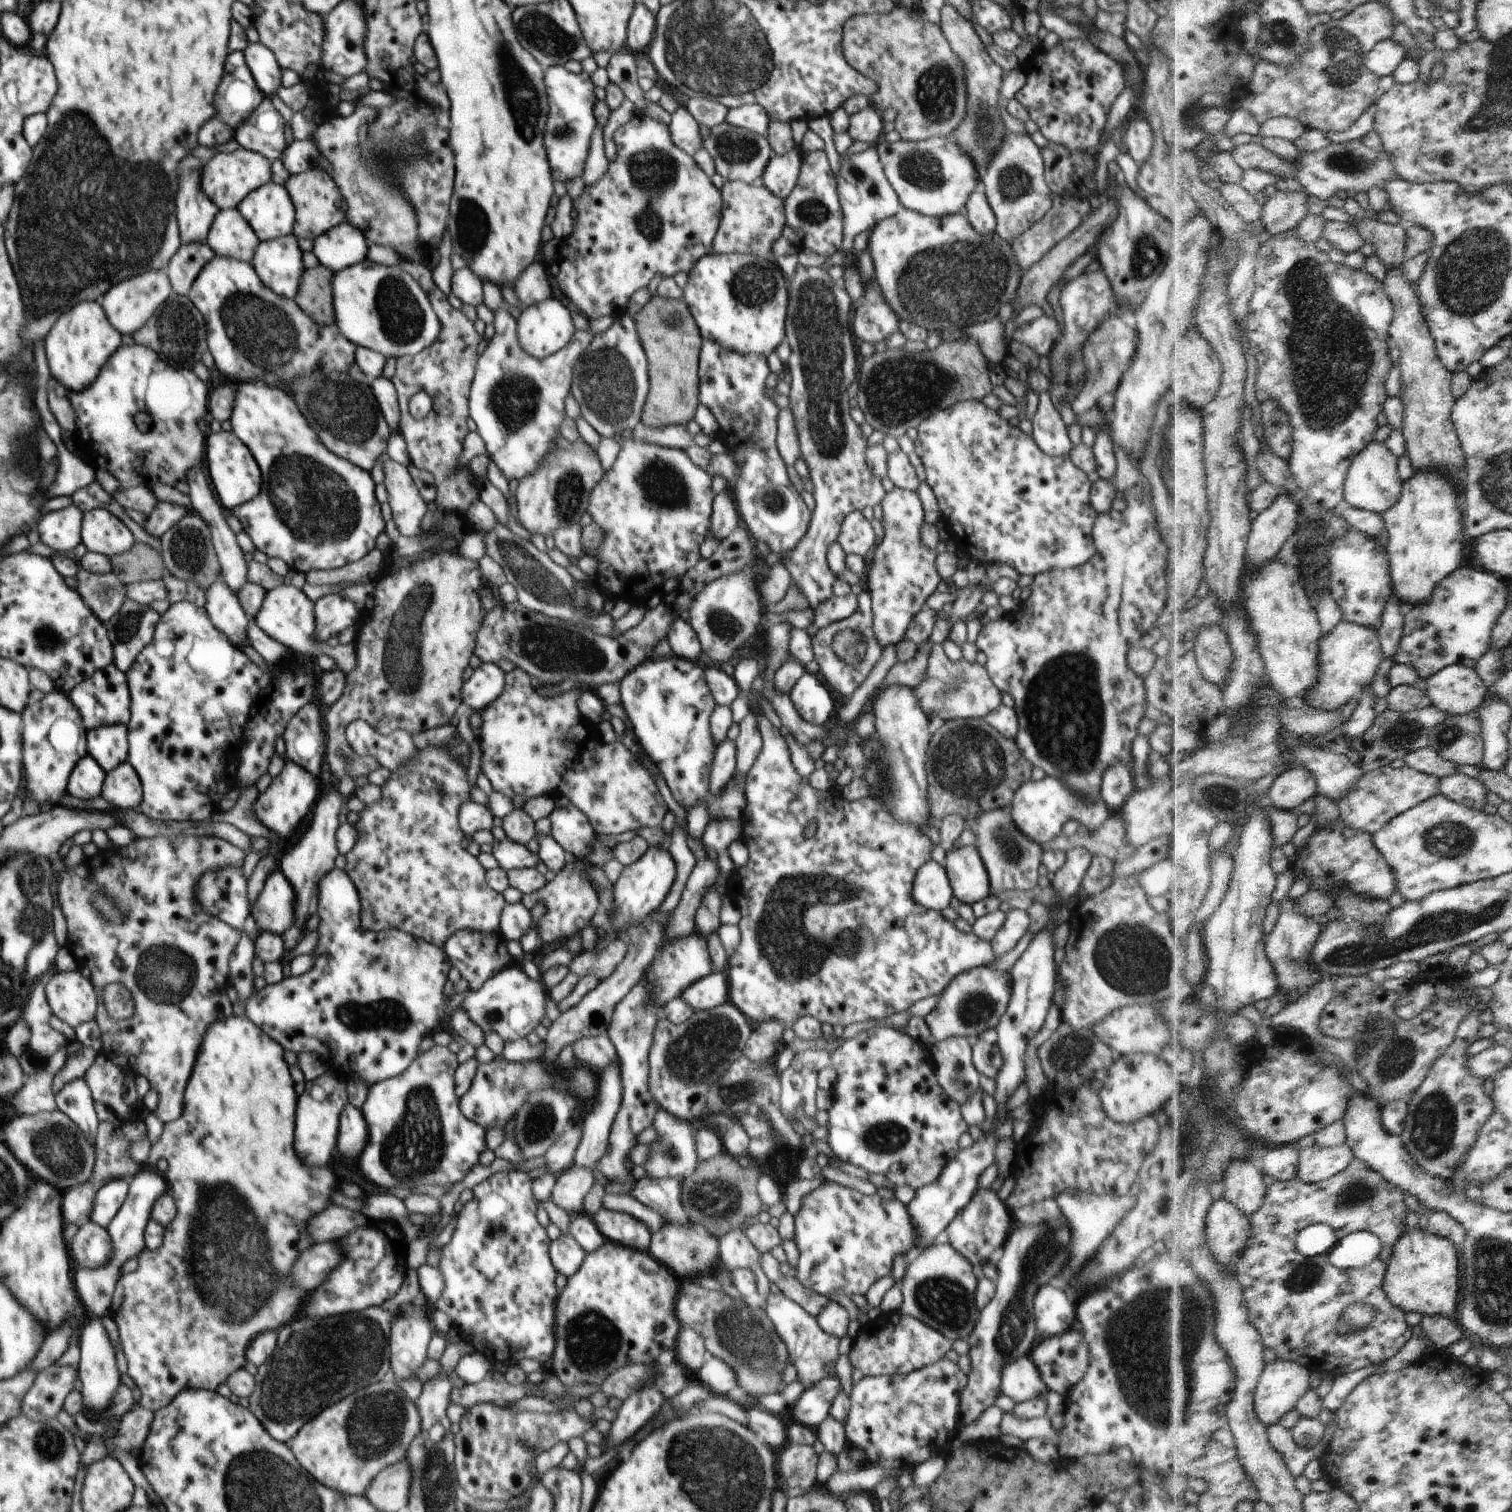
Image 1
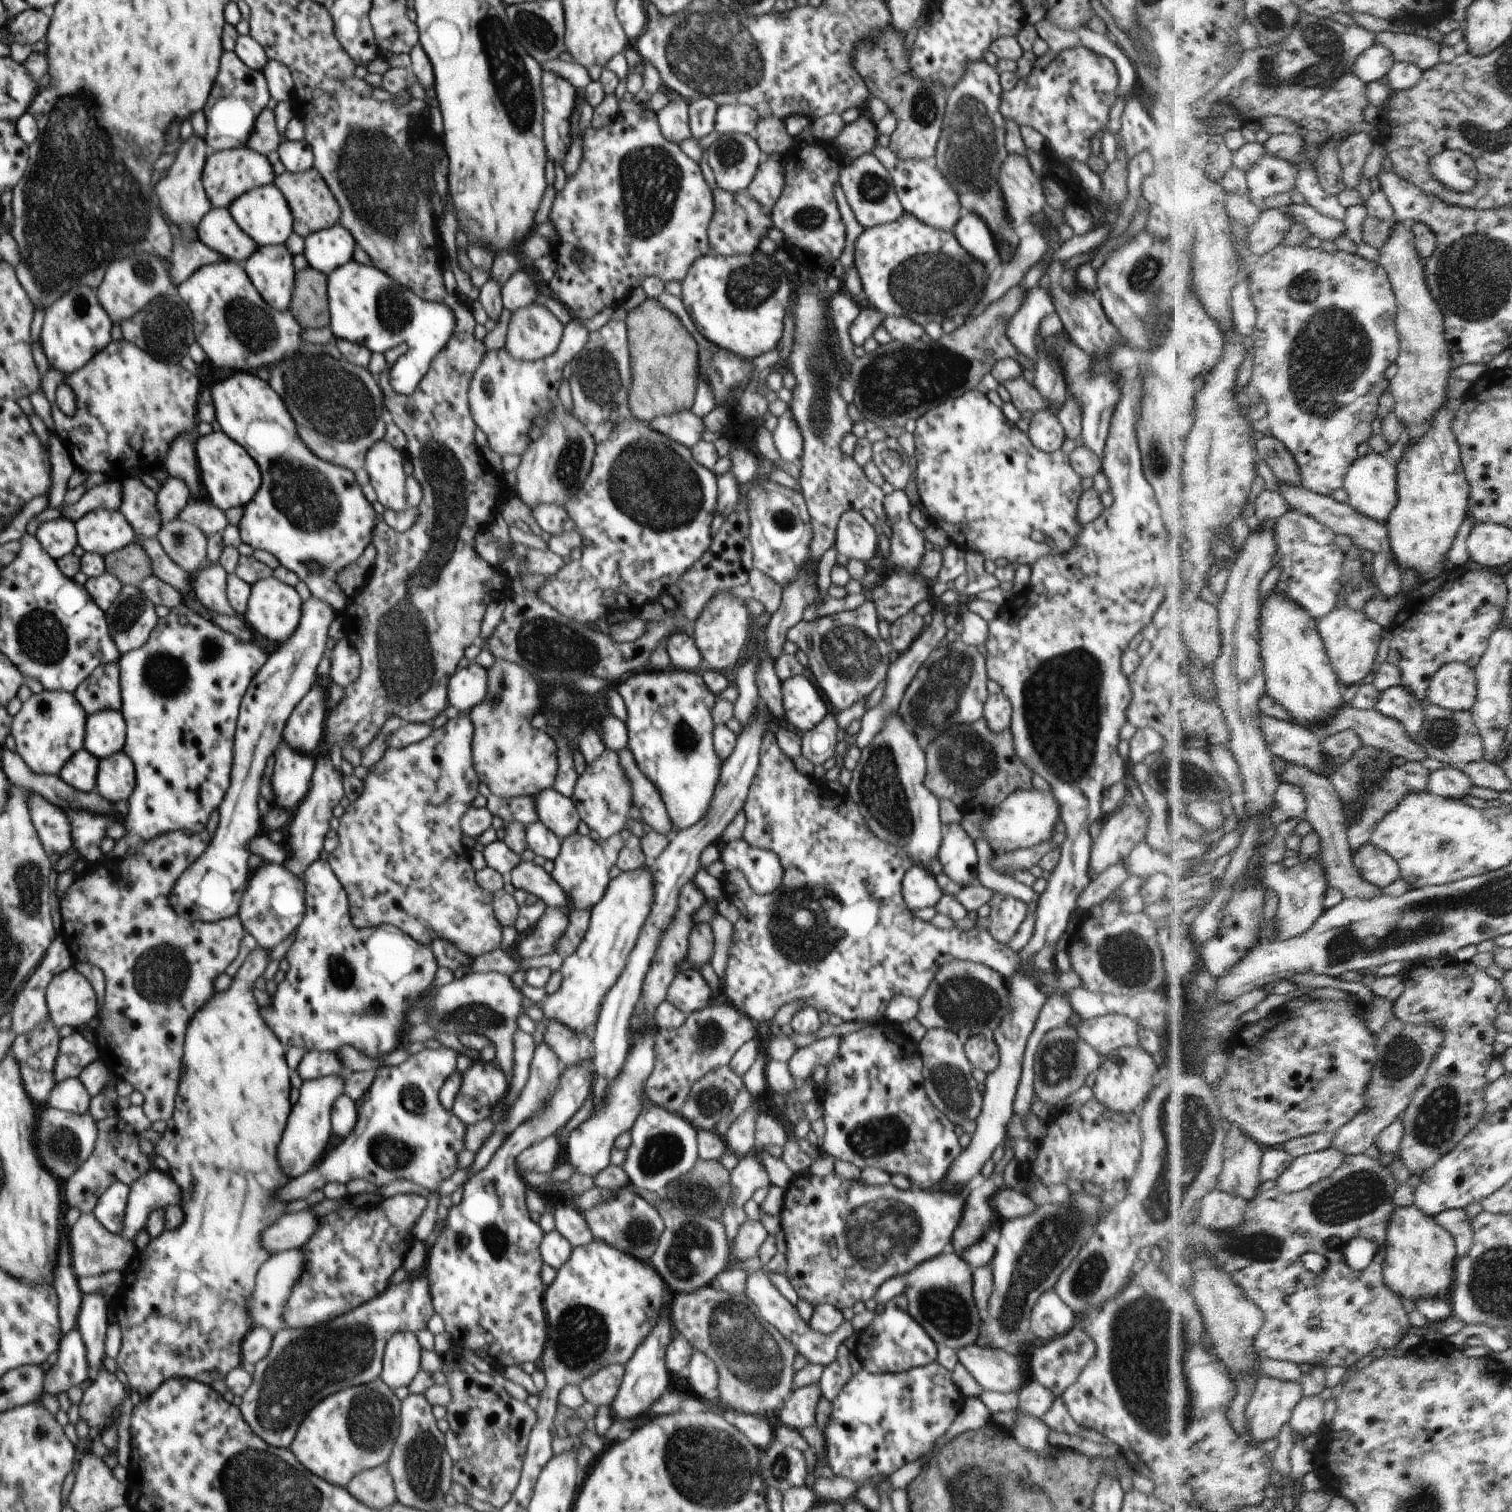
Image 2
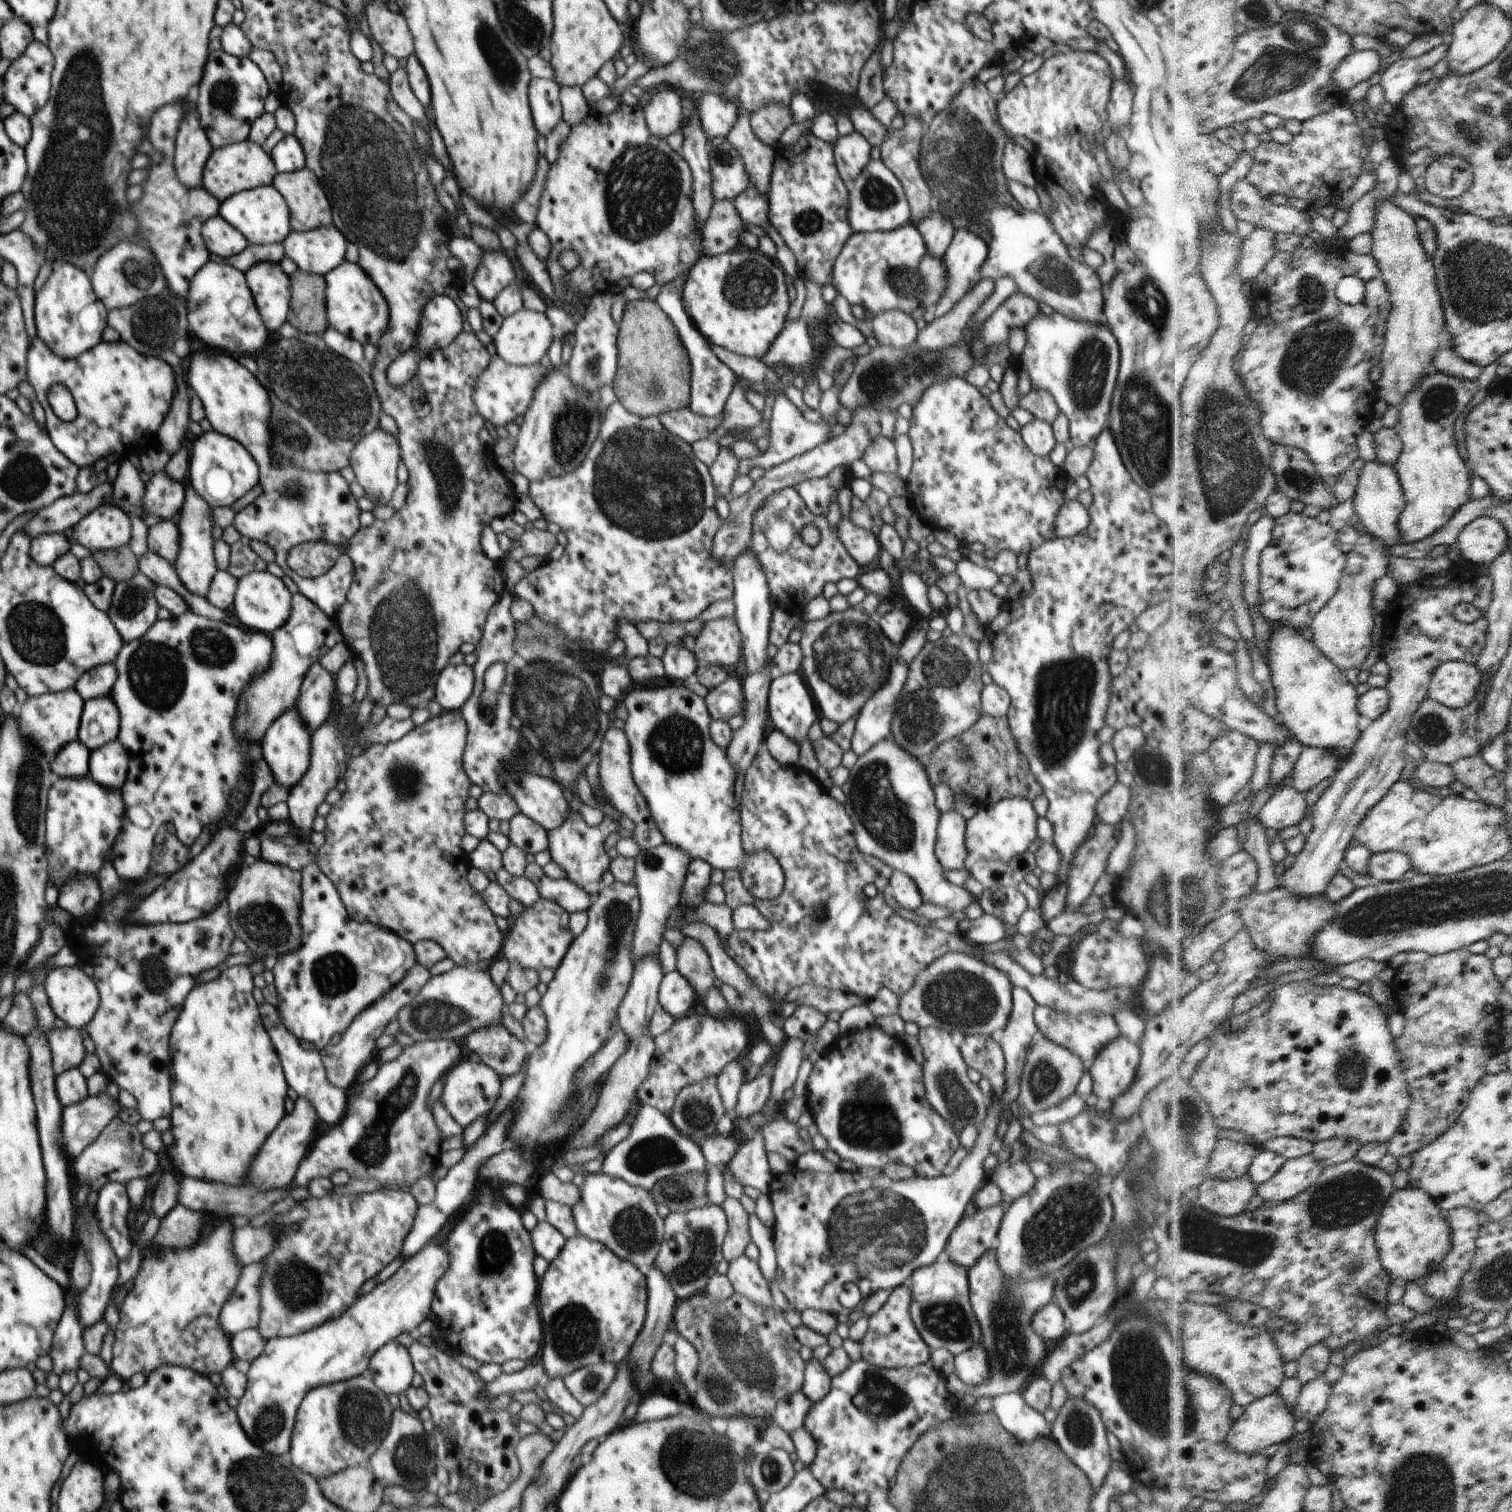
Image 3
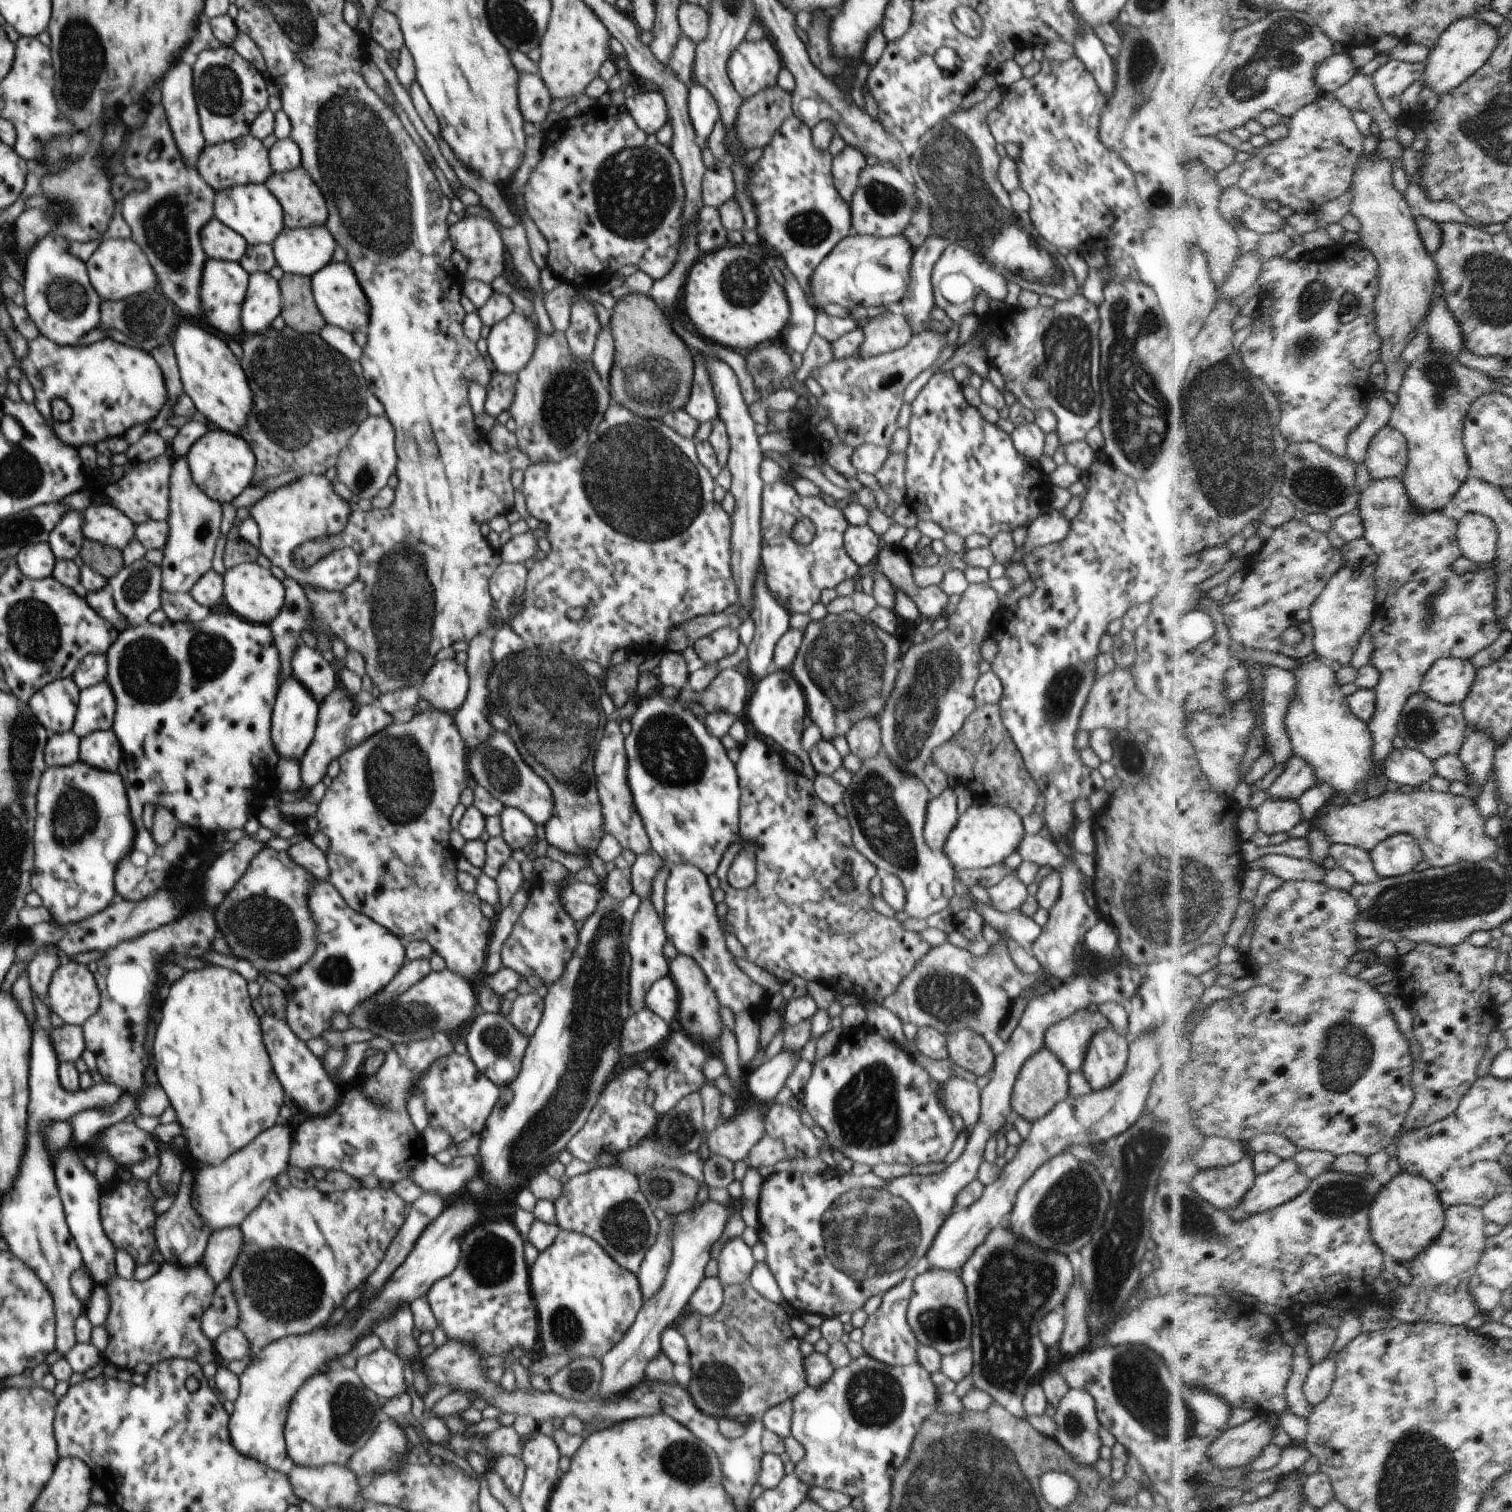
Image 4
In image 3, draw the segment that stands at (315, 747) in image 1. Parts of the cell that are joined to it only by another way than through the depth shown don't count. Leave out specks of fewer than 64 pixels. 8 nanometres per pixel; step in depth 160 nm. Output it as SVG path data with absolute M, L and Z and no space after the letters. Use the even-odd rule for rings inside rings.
M319 662L312 664L304 677L296 704L301 721L312 734L327 722L334 706L334 694L335 677Z

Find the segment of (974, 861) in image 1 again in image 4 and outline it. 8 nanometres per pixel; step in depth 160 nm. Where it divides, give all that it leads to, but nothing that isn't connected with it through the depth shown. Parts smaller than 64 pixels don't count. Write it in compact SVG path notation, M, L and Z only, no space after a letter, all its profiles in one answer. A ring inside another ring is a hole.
M948 787L940 796L929 801L923 835L926 844L933 851L944 853L945 842L954 830L959 816L957 798L952 788Z

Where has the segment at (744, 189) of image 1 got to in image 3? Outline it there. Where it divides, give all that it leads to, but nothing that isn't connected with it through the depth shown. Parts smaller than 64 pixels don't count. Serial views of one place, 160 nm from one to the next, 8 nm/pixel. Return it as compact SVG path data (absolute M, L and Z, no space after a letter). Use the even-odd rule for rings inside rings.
M715 200L701 228L704 255L713 257L741 247L740 234L748 231L746 225L733 200Z

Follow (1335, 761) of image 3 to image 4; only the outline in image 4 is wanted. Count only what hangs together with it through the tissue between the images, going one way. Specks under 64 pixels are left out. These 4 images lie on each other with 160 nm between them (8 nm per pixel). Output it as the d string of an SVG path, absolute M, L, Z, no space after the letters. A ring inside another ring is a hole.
M1295 755L1268 792L1273 799L1300 801L1309 790L1318 784L1319 776L1314 765L1310 764L1309 760Z

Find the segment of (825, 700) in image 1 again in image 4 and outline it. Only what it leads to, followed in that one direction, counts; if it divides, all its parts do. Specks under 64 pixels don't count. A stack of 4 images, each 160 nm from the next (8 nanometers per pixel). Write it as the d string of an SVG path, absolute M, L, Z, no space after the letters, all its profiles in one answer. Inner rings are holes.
M772 669L768 676L759 680L755 684L756 690L748 698L747 708L744 710L748 714L748 720L752 724L752 728L765 736L767 742L779 745L784 752L797 756L803 764L802 774L809 779L815 777L815 768L809 759L809 752L802 744L804 718L807 712L807 700L803 688L799 682L792 676L790 671L782 671Z

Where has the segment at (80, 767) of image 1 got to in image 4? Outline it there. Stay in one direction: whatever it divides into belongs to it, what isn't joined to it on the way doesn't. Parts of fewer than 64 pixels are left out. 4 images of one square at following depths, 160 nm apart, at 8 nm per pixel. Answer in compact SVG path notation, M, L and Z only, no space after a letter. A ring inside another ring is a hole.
M74 731L50 734L44 753L48 769L52 767L67 767L80 760L80 741L81 738L76 736Z

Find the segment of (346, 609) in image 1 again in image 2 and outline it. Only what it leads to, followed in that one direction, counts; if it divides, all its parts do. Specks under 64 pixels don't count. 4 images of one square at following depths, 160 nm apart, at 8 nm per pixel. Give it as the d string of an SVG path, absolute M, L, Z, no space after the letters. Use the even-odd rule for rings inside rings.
M310 597L301 606L301 617L294 634L280 645L273 654L268 655L266 664L260 668L256 676L250 681L246 694L242 699L237 718L237 727L233 742L233 765L231 781L226 794L219 804L220 820L208 848L194 861L176 881L169 901L178 916L186 917L191 921L208 921L213 923L229 917L236 917L239 913L239 904L242 902L243 892L247 889L250 879L248 868L249 840L262 834L262 814L258 811L258 794L267 760L274 754L280 741L283 740L283 730L287 720L297 704L310 692L313 684L318 680L317 668L321 658L328 651L328 630L330 624L338 617L334 607L321 601L318 597Z

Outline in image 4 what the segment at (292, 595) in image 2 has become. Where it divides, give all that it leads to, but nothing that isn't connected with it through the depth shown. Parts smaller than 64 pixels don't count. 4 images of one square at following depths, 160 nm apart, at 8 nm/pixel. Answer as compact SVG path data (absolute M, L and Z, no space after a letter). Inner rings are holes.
M242 563L226 570L223 576L223 593L231 612L251 623L269 625L284 606L285 588L270 569L256 563Z

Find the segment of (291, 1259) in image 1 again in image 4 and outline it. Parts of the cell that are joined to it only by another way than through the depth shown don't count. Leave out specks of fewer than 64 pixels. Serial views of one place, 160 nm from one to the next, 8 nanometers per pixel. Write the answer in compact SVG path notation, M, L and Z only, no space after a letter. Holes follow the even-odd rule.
M218 965L188 971L166 988L157 1013L151 1050L153 1067L188 1144L184 1152L187 1155L190 1152L202 1164L220 1164L226 1156L248 1146L260 1132L278 1122L284 1104L284 1090L272 1068L263 1041L261 1020L255 1013L247 984L238 972ZM200 1262L194 1266L180 1266L179 1264L162 1263L160 1270L147 1280L124 1280L118 1276L111 1278L102 1285L110 1295L111 1308L104 1327L109 1334L109 1344L102 1353L105 1363L112 1363L118 1370L134 1371L136 1364L146 1362L153 1365L165 1360L190 1359L200 1366L208 1362L219 1362L213 1342L201 1329L202 1316L212 1304L212 1299L217 1287L216 1281L206 1274L205 1264Z

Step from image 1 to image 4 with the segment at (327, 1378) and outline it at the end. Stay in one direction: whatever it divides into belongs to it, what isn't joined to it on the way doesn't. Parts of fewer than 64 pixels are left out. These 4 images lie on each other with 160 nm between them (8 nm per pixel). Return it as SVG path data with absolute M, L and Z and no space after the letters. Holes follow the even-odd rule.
M468 1195L456 1203L448 1204L447 1209L424 1229L410 1254L405 1257L396 1272L386 1280L385 1285L362 1307L362 1310L360 1310L360 1307L352 1308L350 1314L346 1316L346 1320L335 1326L317 1328L314 1329L314 1332L310 1331L310 1334L285 1336L267 1344L259 1351L254 1351L254 1356L250 1358L250 1364L239 1376L241 1384L239 1397L234 1402L235 1409L229 1420L229 1437L235 1449L267 1467L279 1470L284 1468L288 1462L284 1427L291 1400L298 1392L298 1389L305 1381L322 1373L322 1370L325 1370L324 1368L328 1370L332 1364L337 1364L336 1360L338 1358L352 1352L359 1339L372 1335L373 1327L393 1317L401 1305L410 1306L417 1298L426 1296L437 1280L448 1276L460 1262L461 1240L476 1224L480 1216L478 1212L478 1205L476 1202L469 1200Z

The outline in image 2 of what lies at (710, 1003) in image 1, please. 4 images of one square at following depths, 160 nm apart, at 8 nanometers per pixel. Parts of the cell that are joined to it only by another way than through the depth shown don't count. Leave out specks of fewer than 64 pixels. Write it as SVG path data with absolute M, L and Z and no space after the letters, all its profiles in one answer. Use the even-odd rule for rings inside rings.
M688 969L675 974L667 990L667 1000L686 1016L707 1006L716 994L698 969Z

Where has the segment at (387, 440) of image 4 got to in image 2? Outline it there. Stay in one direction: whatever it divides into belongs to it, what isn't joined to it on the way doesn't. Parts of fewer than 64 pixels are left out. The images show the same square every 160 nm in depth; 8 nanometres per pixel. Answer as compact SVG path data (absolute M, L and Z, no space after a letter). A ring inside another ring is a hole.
M384 440L373 444L365 458L365 469L369 474L370 484L376 491L377 500L384 508L396 512L408 508L405 489L407 475L402 465L405 458L405 454L392 448Z

